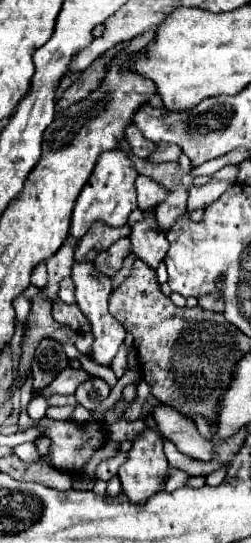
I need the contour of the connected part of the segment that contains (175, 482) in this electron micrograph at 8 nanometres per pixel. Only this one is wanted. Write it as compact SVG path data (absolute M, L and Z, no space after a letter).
M171 466L171 468L169 468L169 476L167 476L167 480L165 480L165 492L173 492L173 490L177 490L177 488L187 486L189 478L191 478L191 476L189 476L187 472Z

